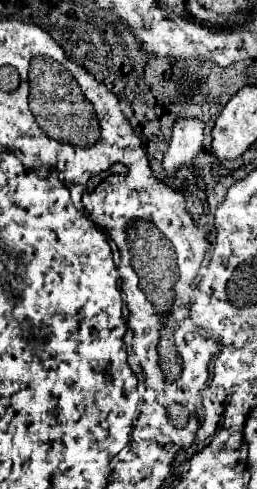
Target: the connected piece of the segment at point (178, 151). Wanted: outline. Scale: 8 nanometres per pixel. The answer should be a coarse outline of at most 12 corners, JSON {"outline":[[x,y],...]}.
{"outline":[[176,118],[164,170],[190,162],[204,140],[204,122]]}

